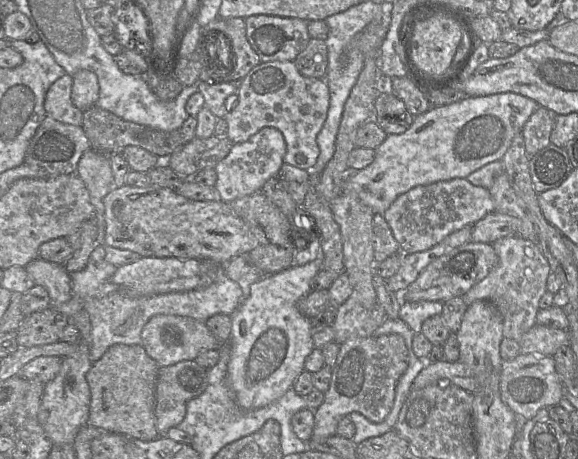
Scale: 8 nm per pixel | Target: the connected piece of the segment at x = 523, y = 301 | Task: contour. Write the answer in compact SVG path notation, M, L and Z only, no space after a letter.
M503 237L492 245L498 256L497 266L462 298L467 306L478 300L492 303L503 320L503 337L519 342L522 336L537 323L539 301L547 291L547 278L551 268L538 243L521 237Z

